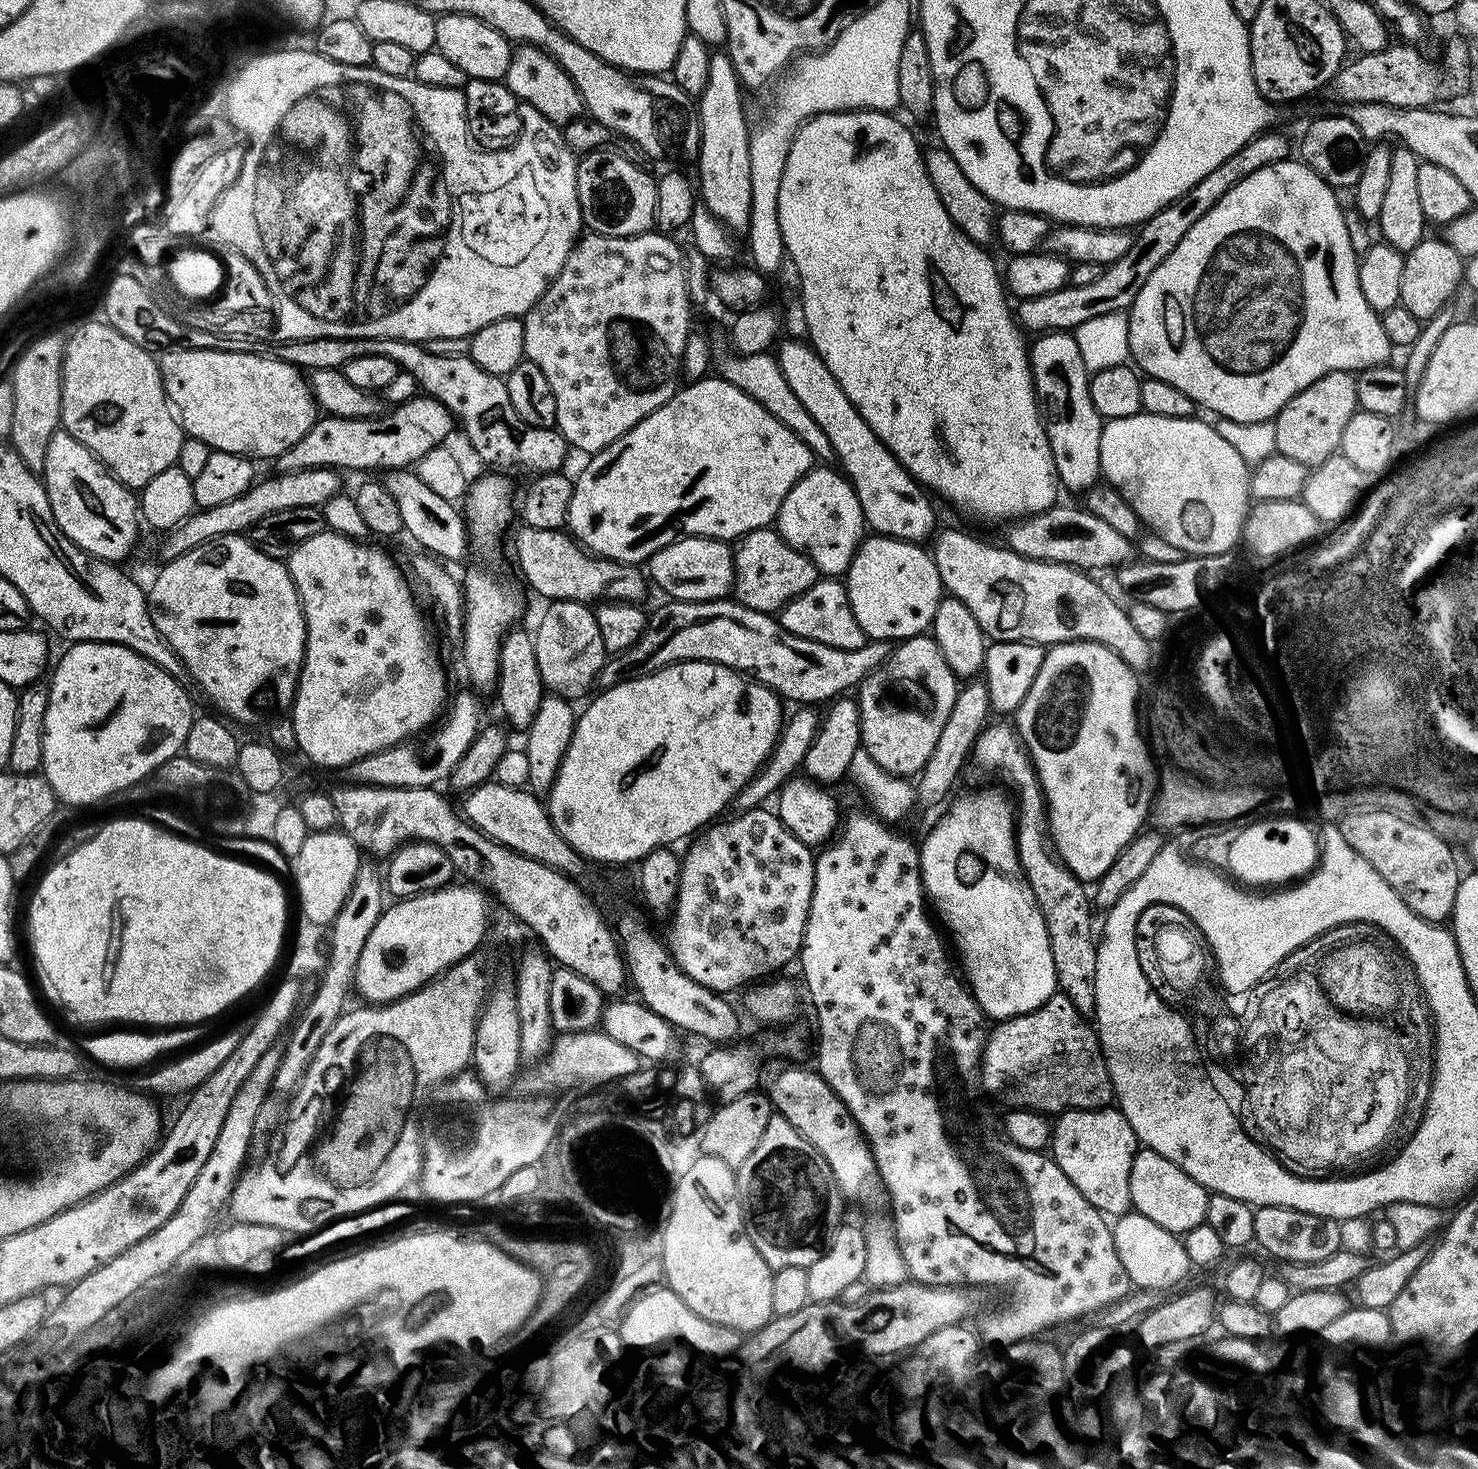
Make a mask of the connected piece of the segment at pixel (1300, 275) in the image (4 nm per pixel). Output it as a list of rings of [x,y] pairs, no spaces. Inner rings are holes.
[[[1287,158],[1258,169],[1222,195],[1216,205],[1211,206],[1202,218],[1194,222],[1194,226],[1186,232],[1169,256],[1150,274],[1128,308],[1128,355],[1133,361],[1136,359],[1135,367],[1144,376],[1162,378],[1162,382],[1178,386],[1178,390],[1182,390],[1182,394],[1190,394],[1190,398],[1201,409],[1209,408],[1210,411],[1217,412],[1217,417],[1253,424],[1263,420],[1275,421],[1276,415],[1282,406],[1286,406],[1286,402],[1290,402],[1290,398],[1326,374],[1356,374],[1363,369],[1389,363],[1393,359],[1391,356],[1394,355],[1394,349],[1386,338],[1386,330],[1382,330],[1381,313],[1375,312],[1370,302],[1366,302],[1362,286],[1358,286],[1358,252],[1352,249],[1352,236],[1348,233],[1344,212],[1335,195],[1337,193],[1331,185],[1296,158]]]

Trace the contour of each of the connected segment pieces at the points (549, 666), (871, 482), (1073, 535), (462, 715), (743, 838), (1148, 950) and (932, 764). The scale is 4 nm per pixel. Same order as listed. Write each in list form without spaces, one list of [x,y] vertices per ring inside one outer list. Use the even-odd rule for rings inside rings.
[[[554,600],[547,607],[540,625],[534,628],[538,674],[551,695],[561,696],[569,702],[583,701],[593,691],[592,684],[594,688],[606,663],[602,630],[598,630],[596,613],[587,604],[569,600]]]
[[[801,339],[802,341],[783,340],[779,341],[774,355],[786,378],[786,386],[790,386],[790,390],[794,390],[798,402],[802,402],[802,406],[806,406],[810,418],[814,418],[814,422],[818,422],[818,426],[822,426],[826,438],[830,438],[830,446],[836,455],[835,463],[842,469],[843,475],[852,481],[852,489],[858,494],[858,506],[862,506],[865,525],[877,536],[889,536],[895,540],[923,545],[924,539],[928,535],[931,537],[938,528],[938,525],[936,526],[936,508],[932,505],[933,497],[898,463],[896,455],[881,442],[878,434],[874,434],[874,430],[870,430],[866,418],[862,418],[862,414],[858,414],[858,410],[852,405],[850,398],[846,398],[846,390],[842,390],[842,386],[838,386],[838,378],[834,378],[834,374],[830,374],[826,362],[822,362],[822,358],[814,351],[811,343],[805,342],[803,339]]]
[[[1063,502],[1057,503],[1045,512],[1025,516],[1009,523],[1007,547],[1028,559],[1044,560],[1046,563],[1066,564],[1079,570],[1090,568],[1119,569],[1121,564],[1133,559],[1133,541],[1120,536],[1114,526],[1102,522],[1093,512],[1083,506],[1071,508]]]
[[[467,691],[460,692],[457,696],[455,693],[451,697],[442,719],[423,738],[396,744],[392,748],[354,761],[346,769],[346,775],[349,776],[347,779],[353,784],[373,784],[379,788],[431,788],[439,785],[439,780],[440,783],[447,781],[454,766],[458,766],[462,754],[470,750],[470,742],[474,742],[476,733],[482,727],[481,697],[475,691]]]
[[[764,806],[751,808],[725,824],[713,823],[699,837],[701,840],[682,856],[680,891],[676,893],[674,905],[676,921],[666,940],[672,961],[711,992],[729,994],[735,988],[755,985],[776,974],[771,972],[786,967],[791,960],[793,963],[804,946],[806,918],[816,890],[818,860],[813,849],[796,838],[775,811],[766,809]]]
[[[1152,904],[1139,915],[1135,924],[1135,950],[1144,972],[1153,971],[1154,958],[1165,982],[1180,991],[1177,992],[1180,994],[1188,993],[1186,991],[1201,980],[1208,963],[1208,947],[1204,935],[1184,911],[1172,904]]]
[[[978,680],[971,681],[957,691],[953,710],[942,728],[941,737],[934,748],[934,753],[927,760],[926,766],[916,780],[915,797],[930,806],[947,801],[946,796],[953,788],[958,774],[968,756],[975,747],[976,740],[987,725],[990,716],[988,688]]]

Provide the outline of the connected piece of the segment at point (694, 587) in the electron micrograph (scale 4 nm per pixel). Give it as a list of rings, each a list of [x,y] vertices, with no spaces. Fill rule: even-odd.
[[[684,536],[656,551],[646,562],[649,579],[672,600],[708,601],[725,599],[735,587],[733,547],[708,536]]]

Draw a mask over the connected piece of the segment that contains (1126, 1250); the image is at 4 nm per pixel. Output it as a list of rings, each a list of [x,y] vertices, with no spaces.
[[[1132,1210],[1119,1217],[1112,1224],[1112,1233],[1118,1258],[1136,1288],[1167,1290],[1190,1272],[1183,1239],[1177,1233],[1162,1230],[1162,1226],[1150,1222],[1141,1212]]]

